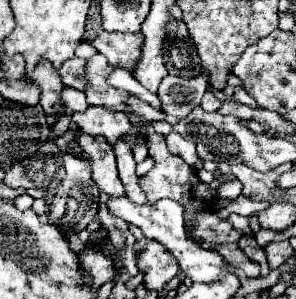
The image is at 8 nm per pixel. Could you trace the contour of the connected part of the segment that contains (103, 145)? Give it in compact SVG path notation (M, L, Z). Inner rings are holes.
M63 133L61 137L49 139L49 143L57 145L59 151L71 151L71 143L79 143L79 149L83 153L83 159L87 159L93 167L93 179L101 191L105 191L111 197L125 195L125 189L121 185L121 179L117 177L117 165L113 147L103 137L91 137L87 133Z

